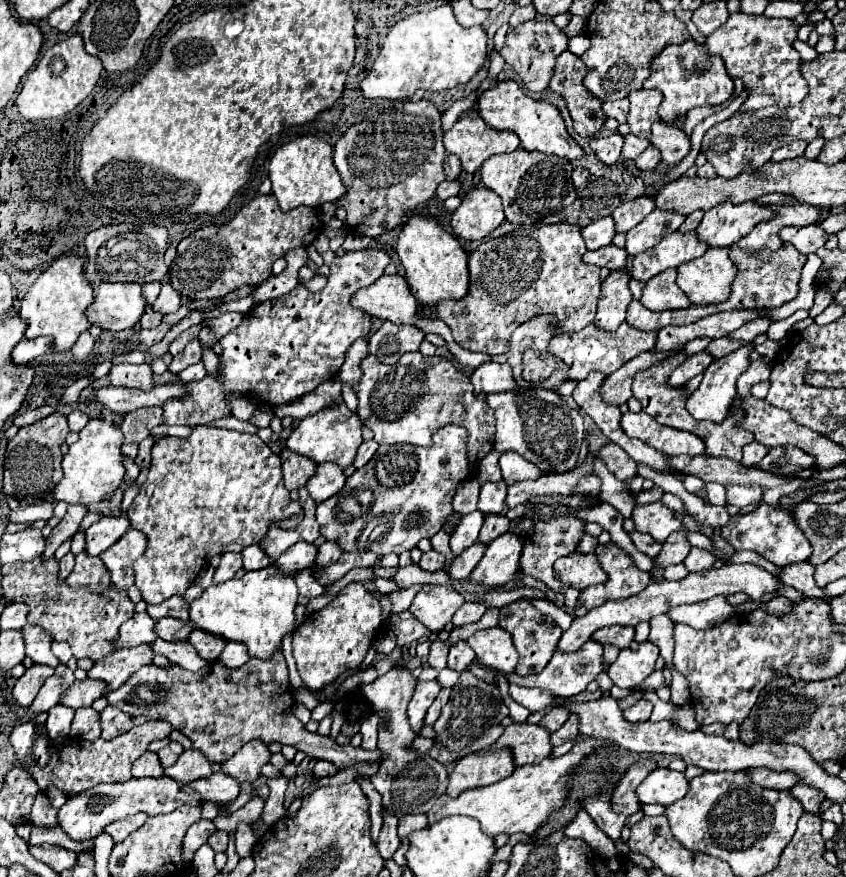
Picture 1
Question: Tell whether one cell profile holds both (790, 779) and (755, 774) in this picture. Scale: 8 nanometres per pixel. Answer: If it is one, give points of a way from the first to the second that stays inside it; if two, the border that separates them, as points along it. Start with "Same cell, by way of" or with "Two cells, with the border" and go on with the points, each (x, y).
Same cell, by way of (768, 782)

